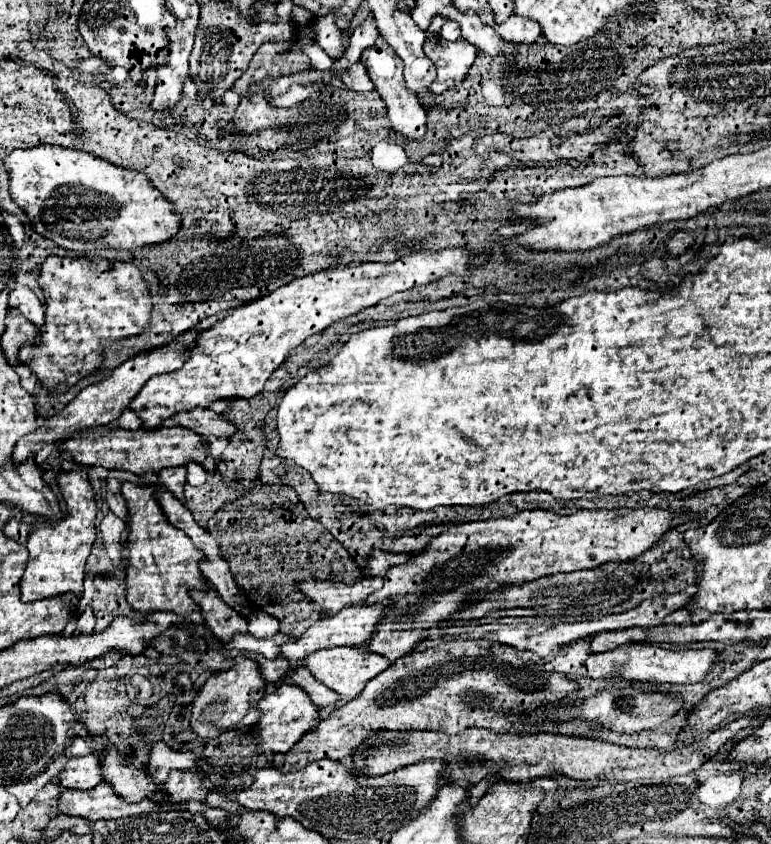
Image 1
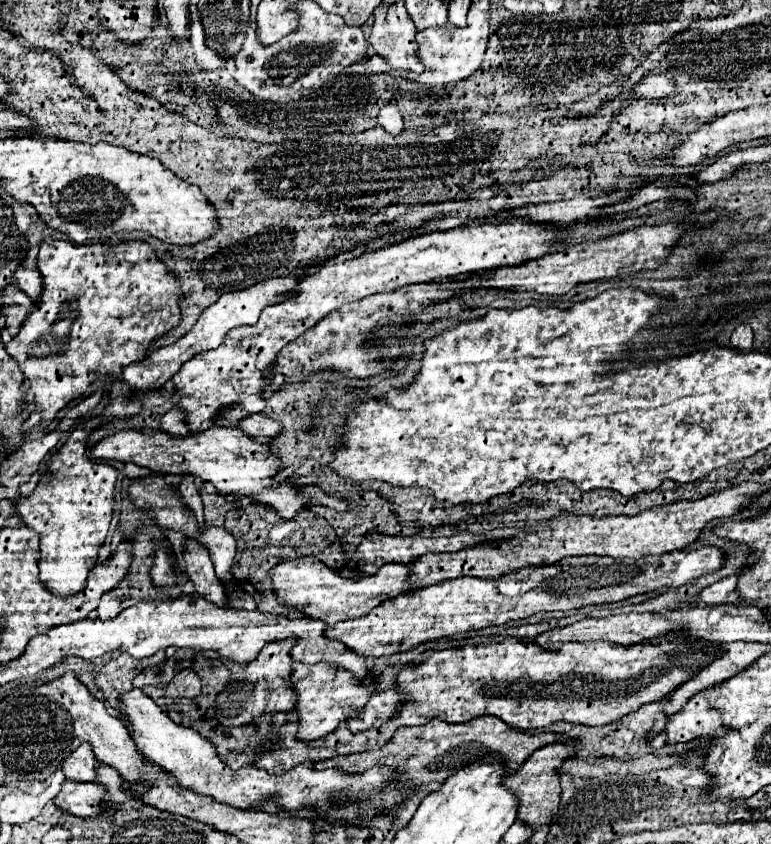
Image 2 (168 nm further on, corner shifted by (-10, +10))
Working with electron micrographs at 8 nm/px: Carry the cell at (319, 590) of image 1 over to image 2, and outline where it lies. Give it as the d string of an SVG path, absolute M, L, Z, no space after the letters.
M308 556L308 558L298 558L298 560L284 560L278 566L270 570L272 576L272 588L276 590L278 598L286 602L288 606L304 612L310 618L320 618L326 624L336 624L346 618L358 618L368 614L374 606L378 606L386 598L396 598L400 594L406 594L418 586L410 586L406 582L408 576L408 566L404 564L384 564L376 574L360 578L360 580L350 580L342 578L336 570L324 566L318 558Z

